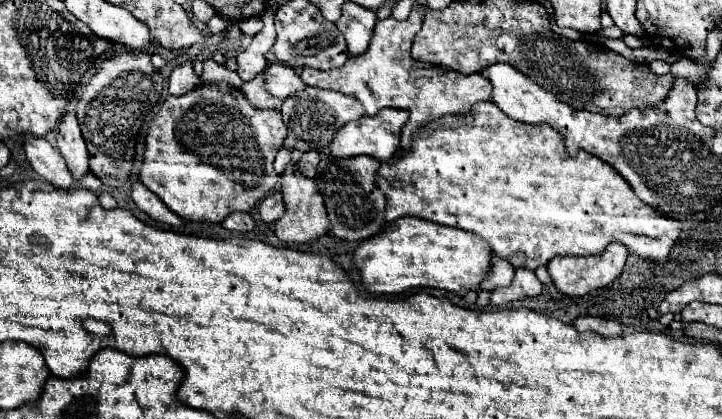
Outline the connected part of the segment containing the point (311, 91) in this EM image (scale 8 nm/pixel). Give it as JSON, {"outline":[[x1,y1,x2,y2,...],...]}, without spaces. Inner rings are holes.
{"outline":[[308,86,292,96,288,96,280,108,282,116,284,116,284,124,288,128,288,134,284,138,286,148,298,150,298,152,308,152,308,150,324,150,330,146,332,138,336,136,336,132,352,122,364,116,364,110,360,108,360,102,356,102,356,98,352,96,342,96,340,92,334,90,326,90,326,88,316,88,316,86]]}

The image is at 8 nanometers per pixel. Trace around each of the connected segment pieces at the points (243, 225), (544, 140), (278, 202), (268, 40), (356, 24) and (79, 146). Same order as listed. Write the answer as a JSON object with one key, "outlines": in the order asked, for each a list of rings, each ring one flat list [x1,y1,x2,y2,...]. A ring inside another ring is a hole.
{"outlines":[[[232,212,226,216,222,226,234,232,252,232,256,228,256,220,252,218,250,212]],[[494,102,474,104,466,116,444,116,418,128,412,152,380,164,376,182,388,200,386,222,414,216,474,232,490,244,496,256,508,260,514,268,536,270,554,256,598,256,612,242,624,244,642,260,666,264,682,232,680,220,642,202,608,162,586,150,578,150,572,158,564,146,564,136,556,128,518,122,496,108]],[[272,192,260,204,260,218,270,224,270,222,276,222,284,214,284,210,286,210,286,204,282,200,282,194,280,192]],[[266,12,262,16,262,22,264,22,264,28,258,32,258,36,254,36,252,44,236,56,236,60,238,60,238,70,236,72,240,74,240,78,244,82,252,80,256,74,260,74,266,68,266,52,272,48,274,38,276,38,274,14]],[[346,2,342,6,342,18,336,22,336,26,344,30,350,58,356,58,368,50,374,24,376,24,376,12,368,12,368,8,360,8,358,4,352,2]],[[66,112,62,116,62,124,58,128,58,138,56,138,58,150,64,156,68,170,72,172,74,182,80,182,86,174,90,174,90,166,88,166,88,150,76,120,76,114]]]}

